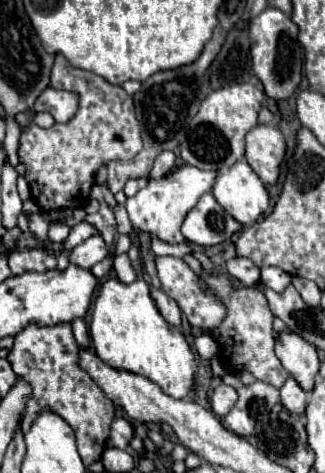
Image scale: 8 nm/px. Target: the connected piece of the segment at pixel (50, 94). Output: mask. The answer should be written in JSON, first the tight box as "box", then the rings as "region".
{"box":[35,88,77,122],"region":[[[47,88],[37,100],[35,100],[35,112],[49,112],[55,122],[67,122],[77,112],[77,96],[73,92],[53,90]]]}

